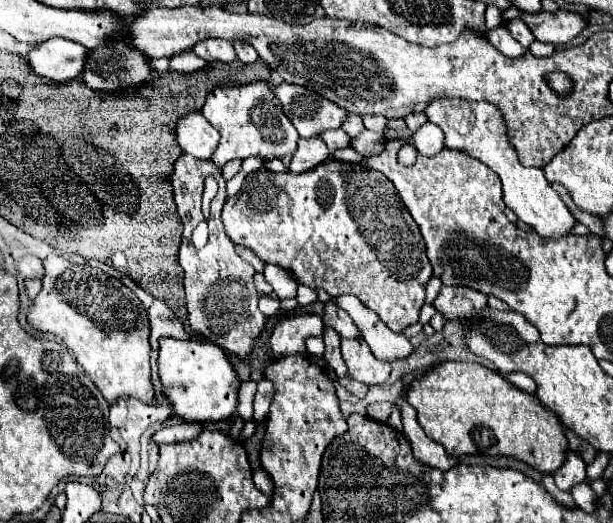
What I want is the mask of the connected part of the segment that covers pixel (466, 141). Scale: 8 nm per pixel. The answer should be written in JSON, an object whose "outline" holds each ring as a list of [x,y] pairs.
{"outline":[[[435,99],[425,109],[425,115],[431,123],[443,129],[445,145],[451,149],[465,149],[469,155],[477,157],[489,165],[503,183],[503,201],[511,207],[521,221],[525,221],[533,231],[543,239],[561,239],[571,235],[573,227],[579,223],[573,213],[567,209],[563,199],[547,183],[545,175],[537,167],[523,167],[517,161],[517,153],[507,143],[505,123],[501,111],[493,103],[477,103],[467,99]]]}

